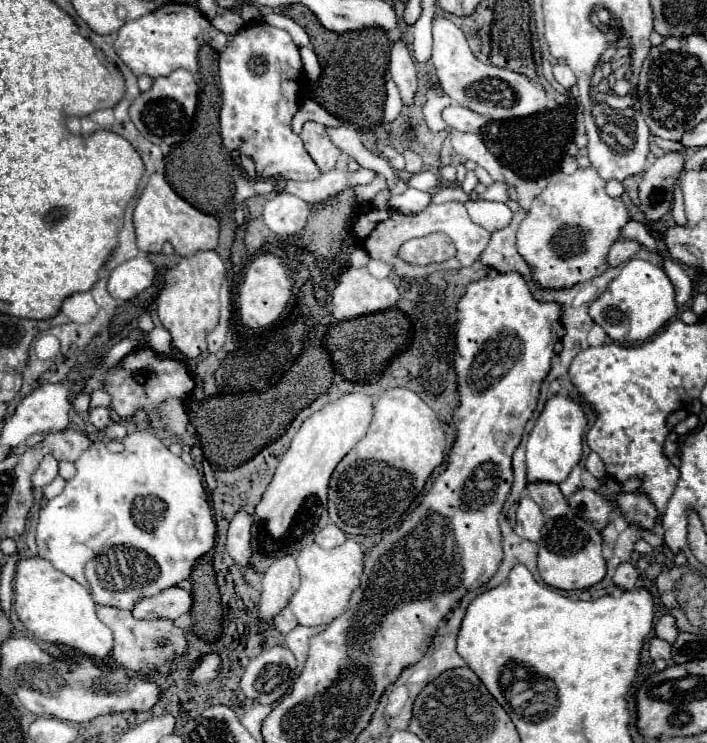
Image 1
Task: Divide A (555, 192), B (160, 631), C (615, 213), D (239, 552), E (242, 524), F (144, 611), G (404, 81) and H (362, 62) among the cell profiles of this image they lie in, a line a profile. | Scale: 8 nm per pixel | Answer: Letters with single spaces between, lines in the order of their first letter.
A C
B
D E
F
G
H

